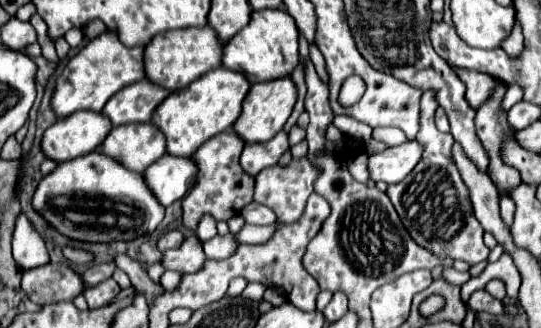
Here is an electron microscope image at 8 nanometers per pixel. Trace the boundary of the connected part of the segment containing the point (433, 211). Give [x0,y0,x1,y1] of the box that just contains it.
[387,90,490,260]

